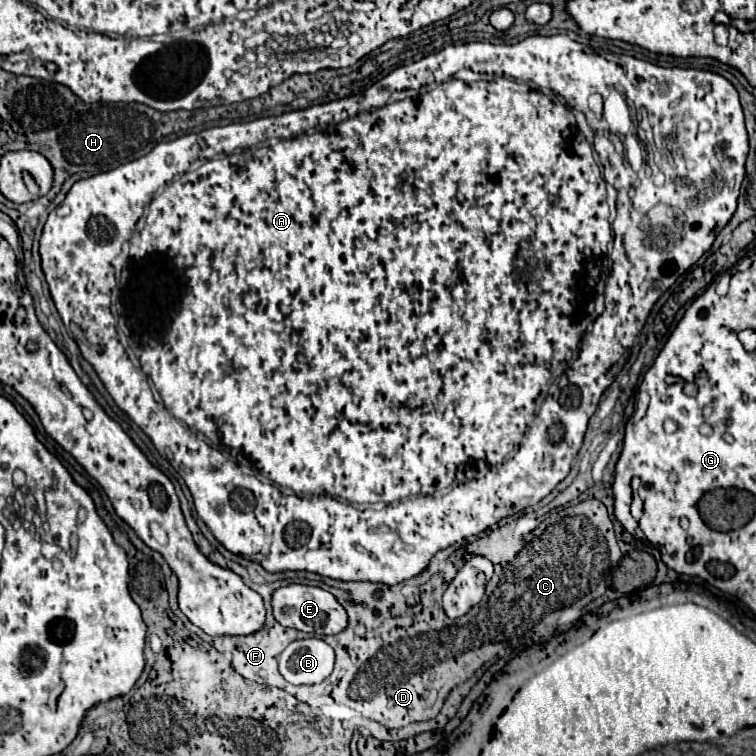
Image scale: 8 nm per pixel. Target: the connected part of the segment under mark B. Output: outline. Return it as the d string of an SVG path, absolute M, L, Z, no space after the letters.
M320 638L294 640L280 654L280 674L290 684L320 684L332 674L334 650Z

